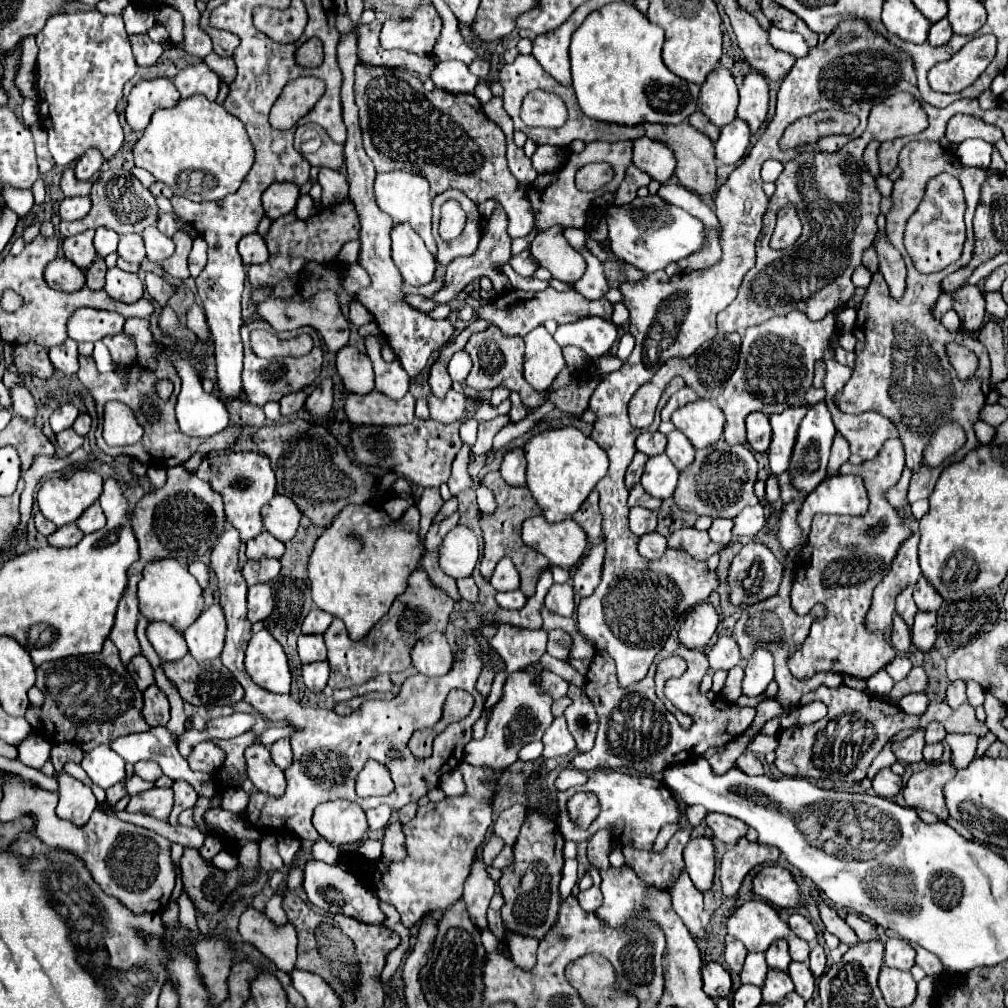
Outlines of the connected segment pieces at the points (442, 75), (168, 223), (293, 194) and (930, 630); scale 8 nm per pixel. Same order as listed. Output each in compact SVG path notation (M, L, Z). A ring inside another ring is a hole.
M438 62L432 72L430 80L434 82L436 88L450 92L450 94L460 94L460 92L474 92L476 86L476 76L468 72L468 66L462 62Z
M160 214L156 226L158 226L166 236L172 236L172 234L178 230L178 224L176 224L174 214Z
M280 182L280 184L268 186L264 196L262 196L262 204L264 204L266 216L276 220L276 218L292 212L296 208L298 196L300 196L300 192L298 192L296 184Z
M918 612L912 626L912 644L928 652L936 640L936 612Z

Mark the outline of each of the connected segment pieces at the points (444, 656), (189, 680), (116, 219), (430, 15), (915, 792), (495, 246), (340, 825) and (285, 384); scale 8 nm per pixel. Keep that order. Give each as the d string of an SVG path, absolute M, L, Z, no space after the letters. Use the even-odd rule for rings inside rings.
M434 632L412 648L412 664L424 676L444 676L454 662L454 654L446 642L446 636Z
M186 654L176 662L162 662L162 670L168 676L168 680L178 688L182 700L192 706L204 706L212 710L220 706L232 706L244 698L244 688L236 682L232 672L222 664L220 658L198 664L190 654Z
M104 170L100 178L92 184L92 210L78 222L60 222L60 234L62 236L74 236L88 228L112 228L116 234L130 234L130 232L142 232L146 226L156 224L158 206L154 196L140 184L140 180L126 170Z
M432 4L422 6L410 20L386 20L380 32L380 46L386 50L400 48L418 56L428 56L442 30L442 20Z
M950 762L942 766L928 766L922 772L914 772L904 786L904 800L910 808L922 808L934 812L940 818L948 816L944 800L944 784L956 774Z
M496 202L496 208L494 208L492 216L488 218L488 228L486 228L486 232L484 232L484 236L482 236L482 240L480 240L478 250L476 250L472 256L452 260L452 262L448 264L448 268L446 268L446 282L444 282L444 288L438 290L434 296L430 296L430 300L434 300L436 304L450 302L450 300L456 298L456 296L458 296L458 294L460 294L460 292L462 292L472 280L476 280L476 278L480 278L480 276L488 276L488 278L492 280L494 290L496 290L498 294L510 290L512 286L510 286L508 278L496 270L498 264L508 262L508 258L510 258L510 254L512 254L512 252L510 252L510 242L512 242L512 238L510 238L508 232L506 232L506 214L504 214L502 206Z
M348 800L320 804L312 822L320 836L330 844L354 844L368 832L364 810Z
M246 324L242 326L242 342L244 342L244 372L242 372L242 382L244 382L244 394L246 400L250 404L256 406L264 406L270 400L280 400L284 394L290 394L294 390L304 390L306 386L310 386L318 376L320 376L320 368L322 368L322 348L320 348L320 338L316 330L300 330L300 332L308 332L314 338L314 348L310 354L300 356L300 358L292 358L292 356L276 356L272 358L268 364L264 364L264 368L260 368L260 358L256 358L248 346L248 334L250 330L246 330Z

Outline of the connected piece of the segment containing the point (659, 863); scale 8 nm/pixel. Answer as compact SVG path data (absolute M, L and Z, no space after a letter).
M684 816L680 818L680 824L682 824L682 830L676 832L672 836L672 840L668 842L668 846L658 854L624 846L622 852L624 852L626 866L630 866L634 872L638 872L638 876L642 880L646 880L654 886L664 886L664 888L670 886L670 882L678 876L678 872L684 866L682 850L684 850L686 842L690 840L690 832L692 832L692 828L686 824Z

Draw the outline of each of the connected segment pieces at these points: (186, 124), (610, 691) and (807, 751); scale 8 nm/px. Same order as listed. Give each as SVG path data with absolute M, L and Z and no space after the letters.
M190 96L180 100L174 108L154 112L148 128L142 132L140 140L134 144L134 160L138 168L148 170L156 180L168 184L176 196L188 198L192 202L216 202L228 194L234 194L248 170L254 164L254 146L246 134L242 120L224 110L224 106L206 100L206 96Z
M600 650L594 654L592 664L586 672L586 682L584 682L584 692L592 700L598 718L600 718L600 730L596 744L590 752L577 754L572 760L572 765L584 772L594 772L596 768L604 770L636 770L642 774L652 774L652 772L662 772L670 764L684 762L688 758L698 758L706 752L710 746L720 746L724 742L730 742L732 738L740 736L756 716L756 708L750 706L738 706L728 700L720 702L716 700L716 724L692 724L692 728L682 728L678 720L664 708L662 700L658 700L654 692L654 674L656 674L656 664L670 656L666 650L662 650L656 660L652 662L646 678L630 688L620 688L616 682L616 668L614 660L608 656L608 652Z
M818 686L816 690L802 696L800 704L814 702L814 700L824 700L824 704L828 706L828 714L826 718L814 724L798 724L798 728L792 728L792 738L786 740L786 744L778 746L774 764L784 776L860 782L866 778L866 772L872 760L878 756L878 752L892 736L912 726L918 726L918 728L928 726L930 720L944 724L948 732L956 732L956 734L984 736L988 732L988 728L976 720L974 708L968 702L964 702L956 710L948 708L946 702L938 702L938 704L930 704L922 716L910 716L910 714L904 714L898 706L886 704L878 698L872 698L866 692L852 690L848 686L838 686L838 688Z

